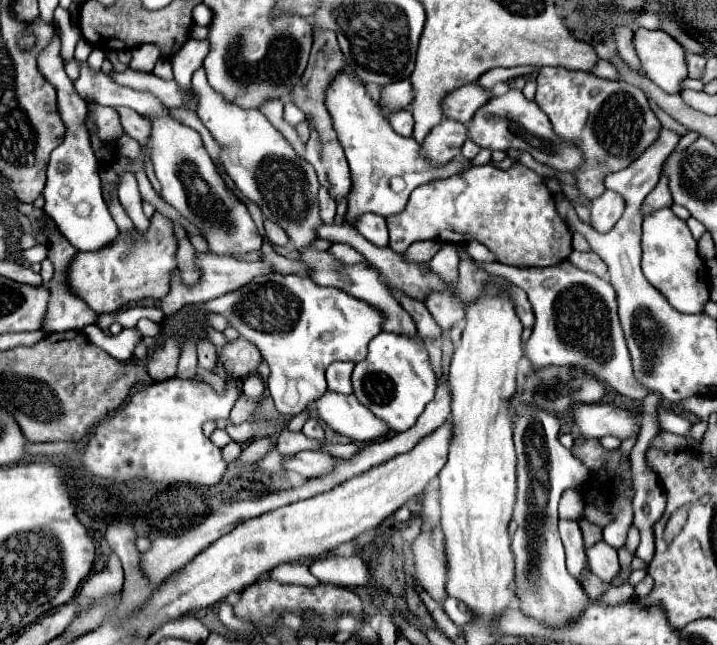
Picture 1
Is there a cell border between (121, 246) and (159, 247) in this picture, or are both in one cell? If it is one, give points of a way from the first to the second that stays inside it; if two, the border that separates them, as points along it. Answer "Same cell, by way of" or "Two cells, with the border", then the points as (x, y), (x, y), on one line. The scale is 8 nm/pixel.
Same cell, by way of (141, 250)

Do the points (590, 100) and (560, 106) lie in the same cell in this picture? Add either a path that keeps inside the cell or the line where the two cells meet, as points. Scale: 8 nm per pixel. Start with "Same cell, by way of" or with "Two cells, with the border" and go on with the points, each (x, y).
Same cell, by way of (575, 106)

